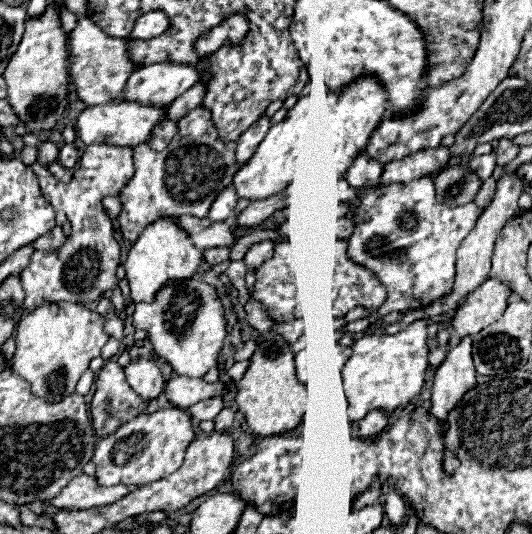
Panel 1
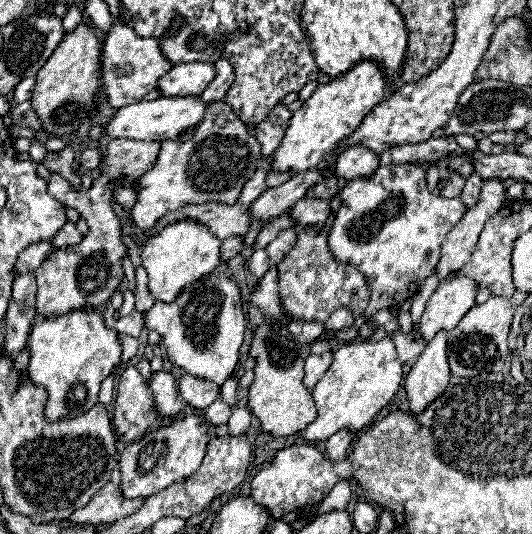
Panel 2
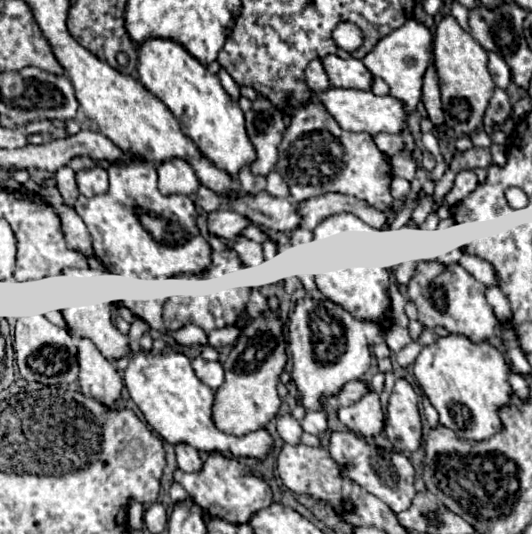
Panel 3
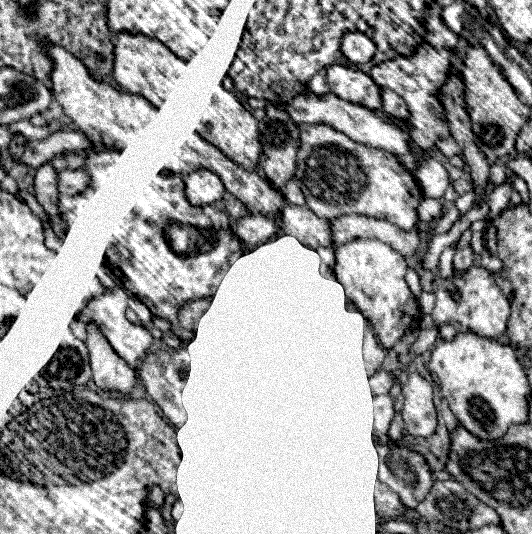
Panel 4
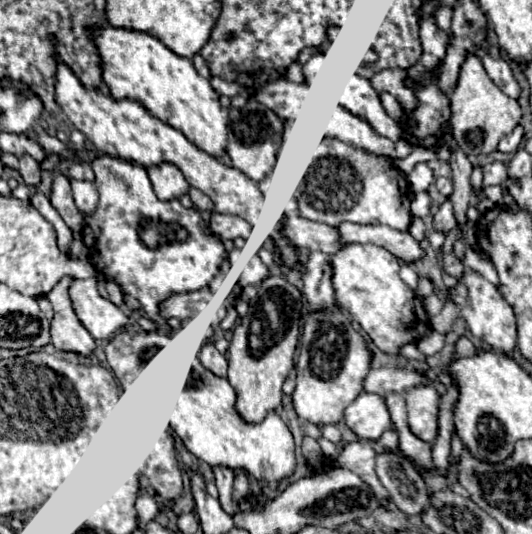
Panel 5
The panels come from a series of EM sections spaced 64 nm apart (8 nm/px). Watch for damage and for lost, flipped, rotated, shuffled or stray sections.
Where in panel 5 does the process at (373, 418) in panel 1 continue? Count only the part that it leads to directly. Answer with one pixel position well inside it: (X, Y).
(225, 479)

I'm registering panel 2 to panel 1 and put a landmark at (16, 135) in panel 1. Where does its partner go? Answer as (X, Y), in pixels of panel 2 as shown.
(36, 135)

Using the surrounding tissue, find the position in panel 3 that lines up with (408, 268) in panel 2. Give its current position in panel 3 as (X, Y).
(122, 263)

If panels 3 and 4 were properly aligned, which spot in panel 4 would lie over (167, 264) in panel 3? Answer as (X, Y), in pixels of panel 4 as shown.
(186, 274)

